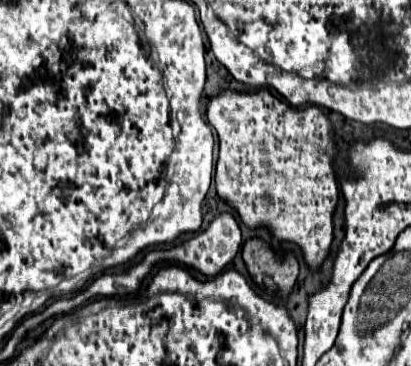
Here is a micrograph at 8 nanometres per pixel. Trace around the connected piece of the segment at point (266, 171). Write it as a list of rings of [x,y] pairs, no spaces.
[[[224,90],[208,102],[206,118],[216,128],[220,138],[220,156],[216,164],[218,196],[222,200],[226,198],[226,202],[238,210],[246,226],[256,228],[258,224],[264,224],[272,230],[274,238],[296,242],[304,252],[306,264],[316,270],[326,258],[332,244],[332,212],[338,202],[338,184],[332,168],[336,146],[332,140],[332,124],[328,122],[328,118],[316,106],[294,110],[290,104],[282,102],[268,90]]]

